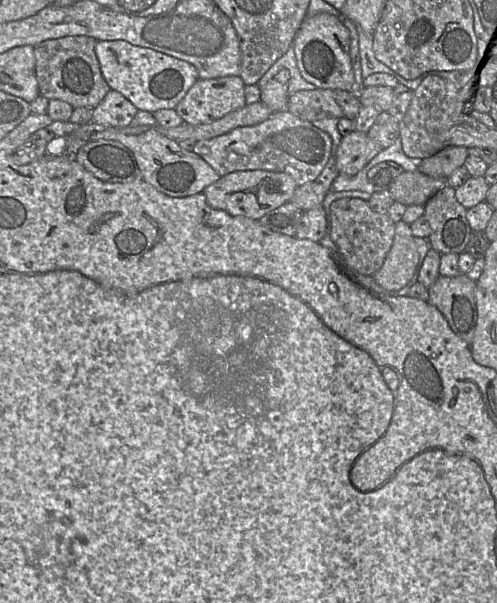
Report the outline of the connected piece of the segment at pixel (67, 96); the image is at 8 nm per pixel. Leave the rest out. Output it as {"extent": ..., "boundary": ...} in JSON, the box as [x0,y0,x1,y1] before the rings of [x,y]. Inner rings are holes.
{"extent":[34,36,111,109],"boundary":[[[66,36],[41,42],[34,47],[35,72],[40,95],[59,99],[77,107],[94,109],[111,90],[101,72],[95,53],[98,41],[92,37]]]}

